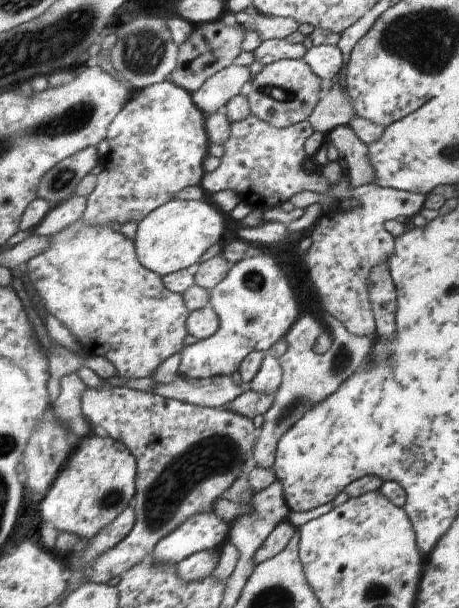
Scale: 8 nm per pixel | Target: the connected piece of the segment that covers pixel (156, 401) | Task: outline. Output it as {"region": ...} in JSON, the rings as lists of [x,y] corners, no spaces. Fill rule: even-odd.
{"region":[[[103,387],[100,390],[86,389],[80,397],[81,412],[88,423],[93,425],[96,432],[101,432],[118,442],[121,442],[126,450],[135,458],[136,461],[136,494],[133,498],[133,504],[136,513],[136,524],[133,526],[130,534],[119,542],[114,548],[107,550],[104,554],[101,554],[93,563],[90,564],[90,576],[88,580],[90,583],[104,584],[109,582],[112,578],[116,580],[124,571],[130,570],[134,565],[137,565],[143,558],[146,558],[149,554],[153,553],[154,547],[157,542],[166,535],[169,535],[175,528],[178,528],[187,518],[192,515],[200,513],[208,513],[213,510],[213,504],[218,499],[218,496],[225,492],[229,486],[241,476],[242,461],[246,457],[251,456],[254,451],[256,441],[258,440],[258,430],[255,428],[251,419],[246,418],[244,415],[233,413],[227,408],[214,408],[214,407],[201,407],[198,405],[191,405],[182,401],[174,399],[165,399],[157,394],[150,392],[140,392],[137,390],[131,390],[126,387]]]}

